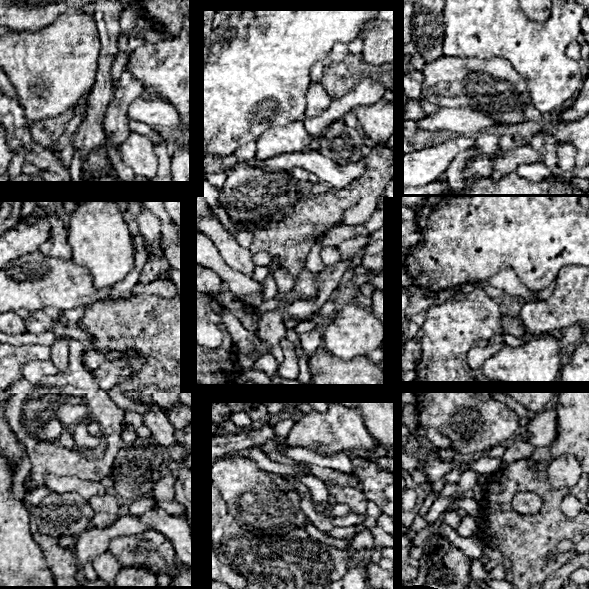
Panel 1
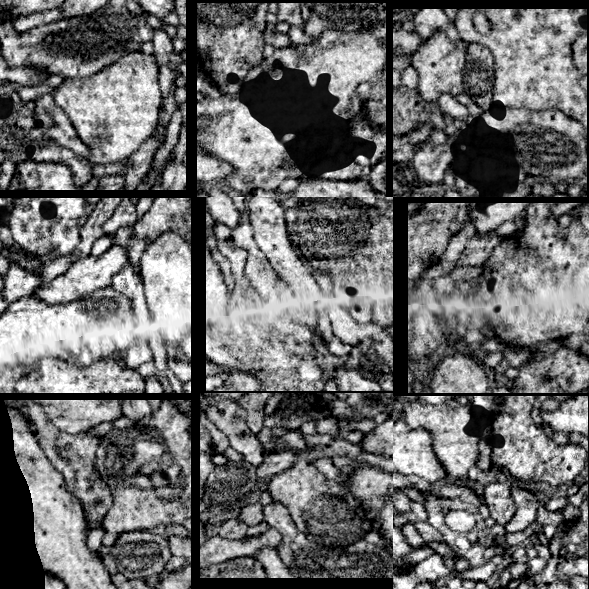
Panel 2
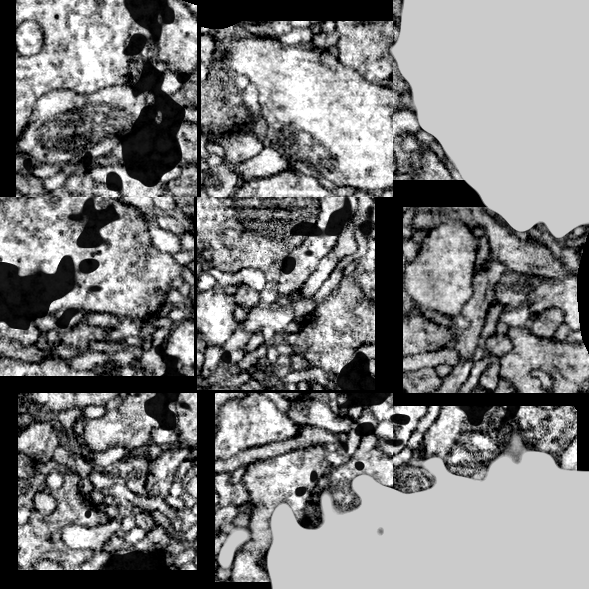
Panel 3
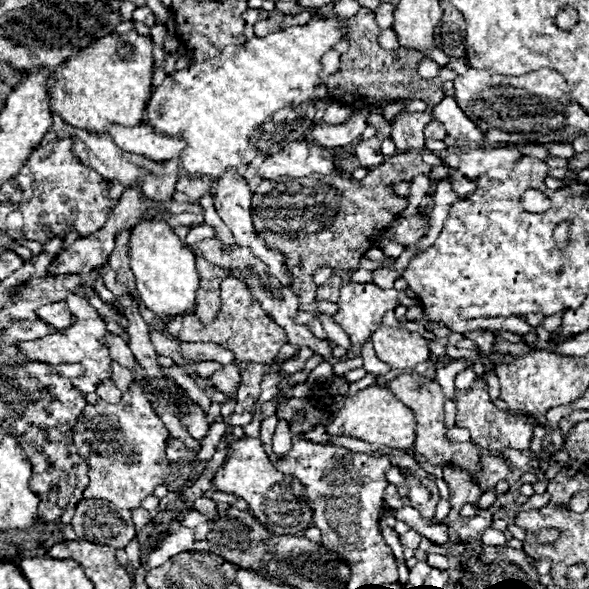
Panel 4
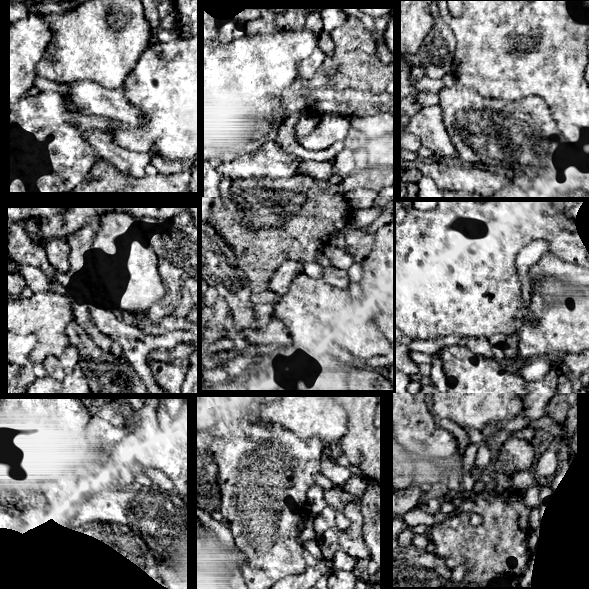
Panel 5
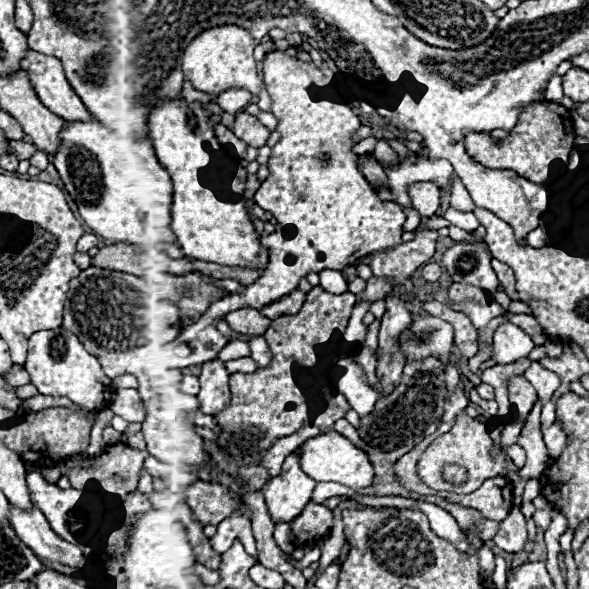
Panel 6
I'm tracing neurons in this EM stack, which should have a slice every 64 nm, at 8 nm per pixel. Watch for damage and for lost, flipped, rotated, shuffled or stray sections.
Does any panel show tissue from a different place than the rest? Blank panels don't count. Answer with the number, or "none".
6

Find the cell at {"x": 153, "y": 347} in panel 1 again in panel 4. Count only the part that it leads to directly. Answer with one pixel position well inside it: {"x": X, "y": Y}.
{"x": 241, "y": 326}

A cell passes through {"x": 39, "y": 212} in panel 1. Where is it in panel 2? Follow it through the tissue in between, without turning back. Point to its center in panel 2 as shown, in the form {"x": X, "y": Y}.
{"x": 128, "y": 282}

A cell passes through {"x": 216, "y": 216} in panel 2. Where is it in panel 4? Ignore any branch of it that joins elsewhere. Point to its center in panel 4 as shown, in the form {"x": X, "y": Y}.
{"x": 193, "y": 187}

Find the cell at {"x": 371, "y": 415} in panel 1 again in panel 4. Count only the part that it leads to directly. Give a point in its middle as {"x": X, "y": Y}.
{"x": 425, "y": 397}

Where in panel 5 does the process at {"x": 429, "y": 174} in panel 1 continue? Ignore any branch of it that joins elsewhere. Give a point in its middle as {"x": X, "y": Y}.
{"x": 449, "y": 179}

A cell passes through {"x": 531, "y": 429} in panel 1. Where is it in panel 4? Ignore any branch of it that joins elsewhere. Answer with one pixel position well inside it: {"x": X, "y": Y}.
{"x": 585, "y": 440}

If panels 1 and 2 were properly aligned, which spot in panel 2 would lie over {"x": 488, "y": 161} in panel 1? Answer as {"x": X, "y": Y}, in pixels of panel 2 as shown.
{"x": 555, "y": 211}

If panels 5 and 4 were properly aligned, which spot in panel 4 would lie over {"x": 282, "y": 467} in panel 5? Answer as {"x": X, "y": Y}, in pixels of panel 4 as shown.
{"x": 360, "y": 473}

